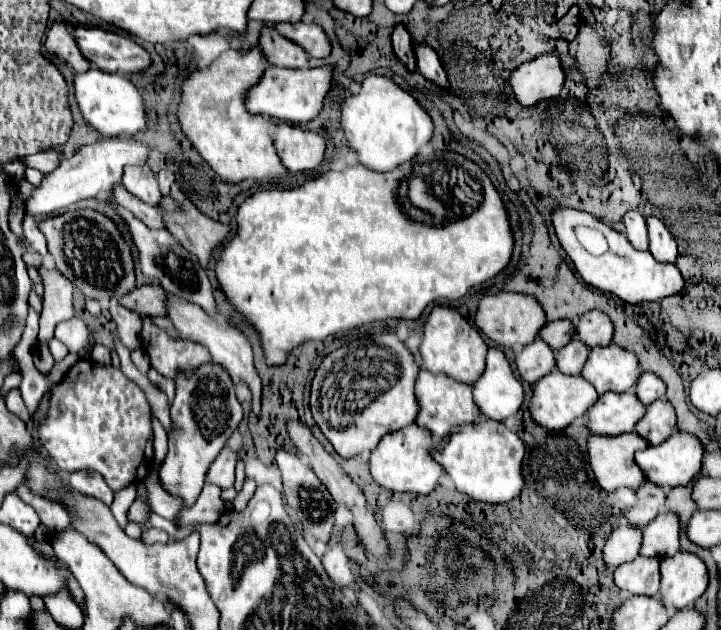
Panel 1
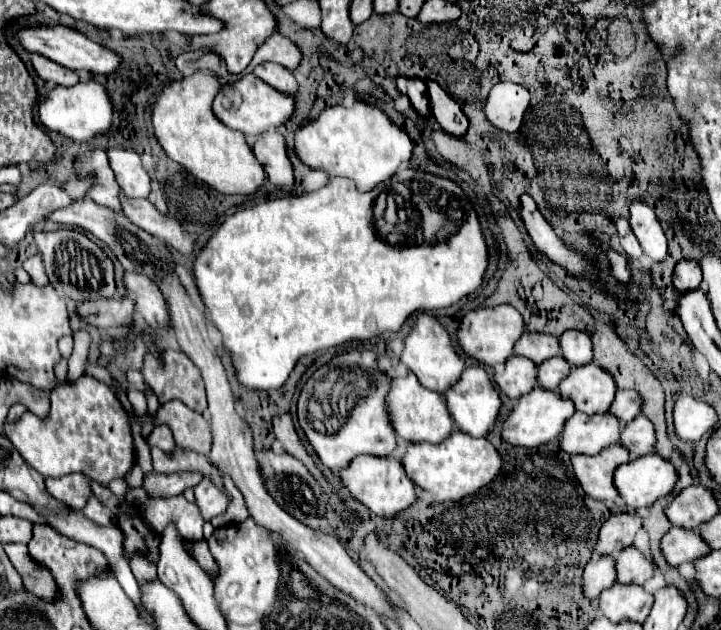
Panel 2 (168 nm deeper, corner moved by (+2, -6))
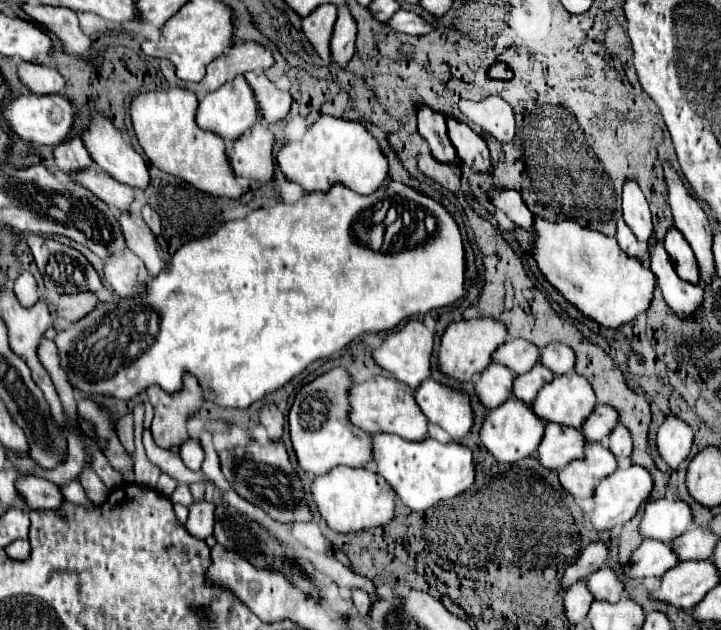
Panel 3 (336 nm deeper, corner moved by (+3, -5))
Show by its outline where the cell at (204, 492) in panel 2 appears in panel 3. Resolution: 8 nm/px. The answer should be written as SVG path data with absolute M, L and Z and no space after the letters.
M194 501L190 505L190 517L186 521L186 529L200 539L206 539L208 535L212 535L214 529L214 521L216 521L216 505L210 501Z

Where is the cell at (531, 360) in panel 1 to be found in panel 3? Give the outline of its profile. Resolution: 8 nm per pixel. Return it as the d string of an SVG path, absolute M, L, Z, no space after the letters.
M492 363L488 369L484 369L480 381L476 383L476 391L480 401L488 407L494 409L508 401L512 397L512 383L516 379L516 373L508 369L506 365Z

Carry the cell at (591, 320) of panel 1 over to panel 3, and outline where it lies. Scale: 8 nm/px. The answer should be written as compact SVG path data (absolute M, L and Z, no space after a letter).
M552 343L546 345L540 353L540 361L542 365L546 365L548 369L554 371L554 375L564 375L564 373L572 373L574 365L576 365L576 353L570 345L566 343Z

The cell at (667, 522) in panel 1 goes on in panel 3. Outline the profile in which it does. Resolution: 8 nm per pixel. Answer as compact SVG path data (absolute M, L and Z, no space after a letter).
M602 567L588 577L588 587L592 587L596 599L618 601L624 593L624 579L620 579L614 569Z

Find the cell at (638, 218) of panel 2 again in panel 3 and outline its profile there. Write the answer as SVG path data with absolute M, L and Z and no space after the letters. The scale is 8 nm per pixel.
M634 181L624 183L622 193L622 209L624 209L624 221L636 235L636 239L644 245L654 237L654 225L652 225L652 213L648 207L648 201Z

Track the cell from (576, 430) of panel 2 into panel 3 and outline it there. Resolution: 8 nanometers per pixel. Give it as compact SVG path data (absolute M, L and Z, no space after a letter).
M548 423L544 439L538 447L538 459L548 469L562 469L568 461L584 457L588 441L582 429L560 423Z

